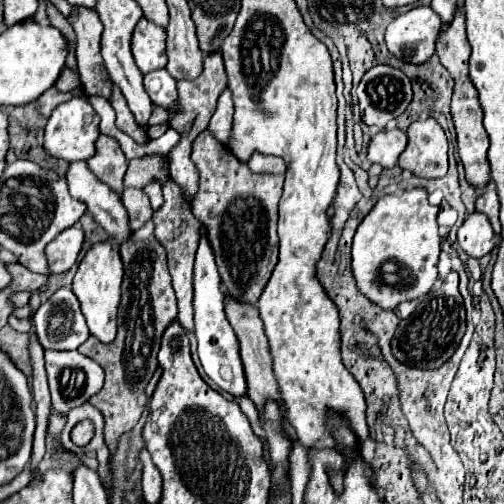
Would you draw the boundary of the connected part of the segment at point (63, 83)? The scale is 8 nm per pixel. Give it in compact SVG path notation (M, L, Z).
M63 68L61 76L57 78L55 88L61 90L61 92L69 92L69 90L75 90L77 86L79 86L79 76L75 72L71 72L69 68Z

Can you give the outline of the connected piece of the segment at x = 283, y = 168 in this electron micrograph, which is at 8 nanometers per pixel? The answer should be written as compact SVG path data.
M253 152L247 166L257 174L285 174L287 172L287 164L279 160L279 156L267 156L261 152Z

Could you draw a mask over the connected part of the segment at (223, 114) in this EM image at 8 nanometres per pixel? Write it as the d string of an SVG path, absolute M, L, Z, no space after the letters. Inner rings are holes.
M225 90L219 98L217 110L209 120L209 132L213 132L213 136L217 136L217 140L225 146L229 146L229 138L233 132L233 100L231 100L231 92Z

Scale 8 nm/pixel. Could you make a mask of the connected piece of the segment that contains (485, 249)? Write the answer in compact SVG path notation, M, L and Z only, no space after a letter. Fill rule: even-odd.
M479 212L469 214L457 232L457 242L471 258L479 260L489 254L495 246L495 232L489 218Z

